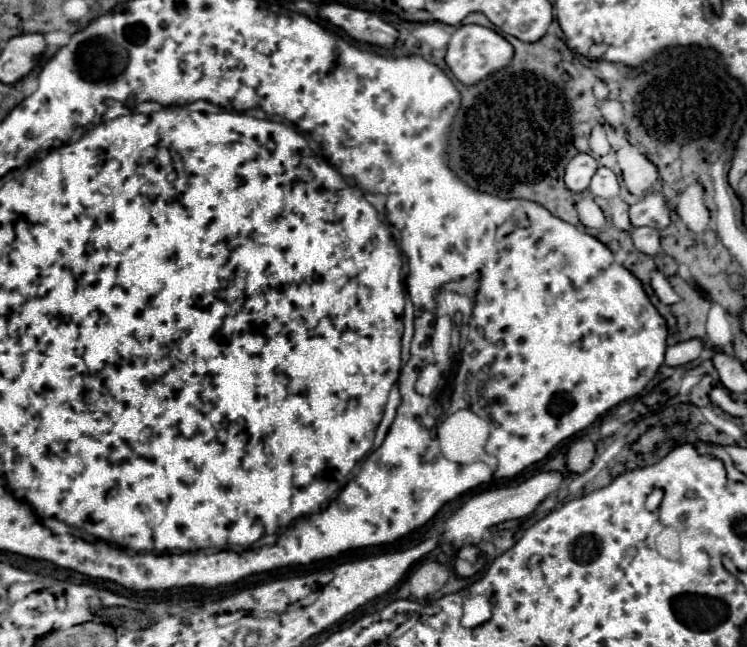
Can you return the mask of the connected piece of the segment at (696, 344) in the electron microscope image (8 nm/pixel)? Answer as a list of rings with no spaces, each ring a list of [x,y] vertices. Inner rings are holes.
[[[691,338],[687,342],[679,342],[667,348],[665,364],[667,366],[683,366],[691,360],[695,360],[705,350],[705,342],[701,338]]]

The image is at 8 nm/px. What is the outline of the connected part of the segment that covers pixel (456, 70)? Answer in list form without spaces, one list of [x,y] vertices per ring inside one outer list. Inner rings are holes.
[[[467,24],[467,26],[459,26],[457,32],[453,32],[447,46],[445,62],[459,82],[475,84],[477,80],[481,80],[481,76],[487,76],[489,72],[495,72],[497,68],[503,68],[505,64],[509,64],[511,58],[513,58],[513,46],[503,36],[499,36],[491,28]]]

